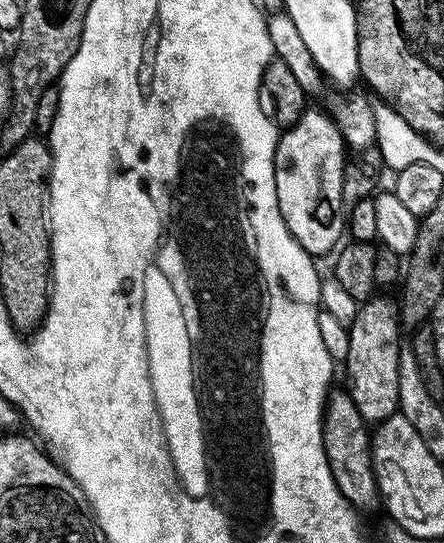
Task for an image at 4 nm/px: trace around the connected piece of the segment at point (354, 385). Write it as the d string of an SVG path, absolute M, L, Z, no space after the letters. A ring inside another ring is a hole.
M373 297L359 304L354 321L348 327L350 353L342 367L348 370L346 390L365 423L379 425L400 410L398 397L398 357L402 340L400 309L395 298Z

